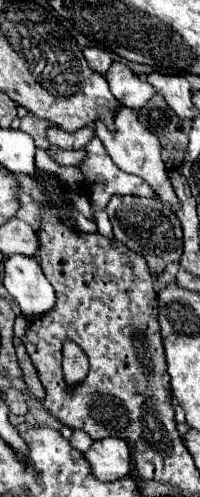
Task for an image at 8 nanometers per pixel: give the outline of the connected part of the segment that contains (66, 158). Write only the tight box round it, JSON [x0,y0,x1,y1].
[48,148,86,165]

